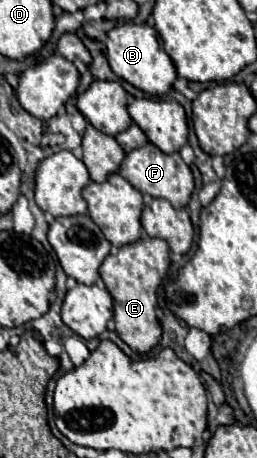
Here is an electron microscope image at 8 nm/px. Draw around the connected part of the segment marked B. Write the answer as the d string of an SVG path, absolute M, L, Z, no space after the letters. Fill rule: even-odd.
M122 23L122 25L114 27L112 31L108 31L106 49L108 49L106 57L108 57L112 71L148 95L166 95L178 77L176 65L164 53L154 27L136 25L136 23Z

